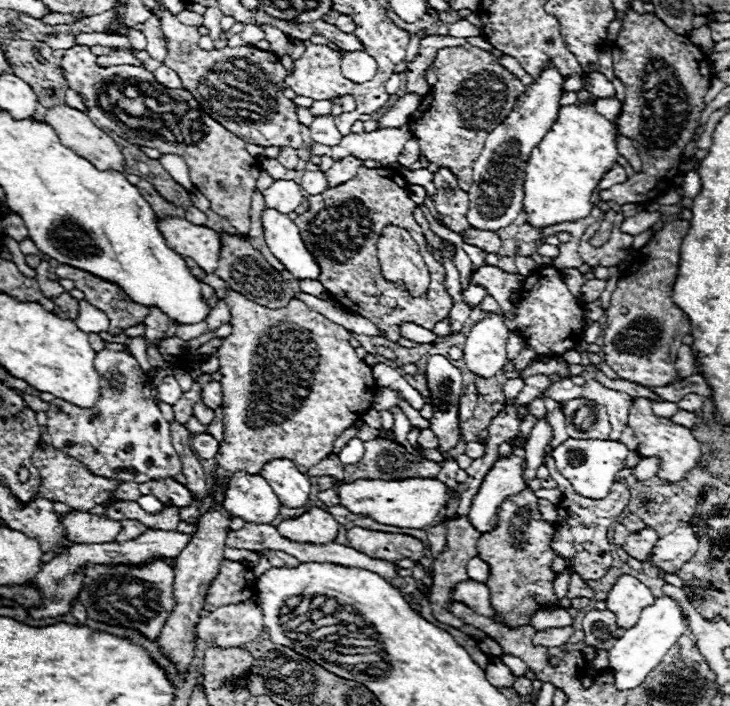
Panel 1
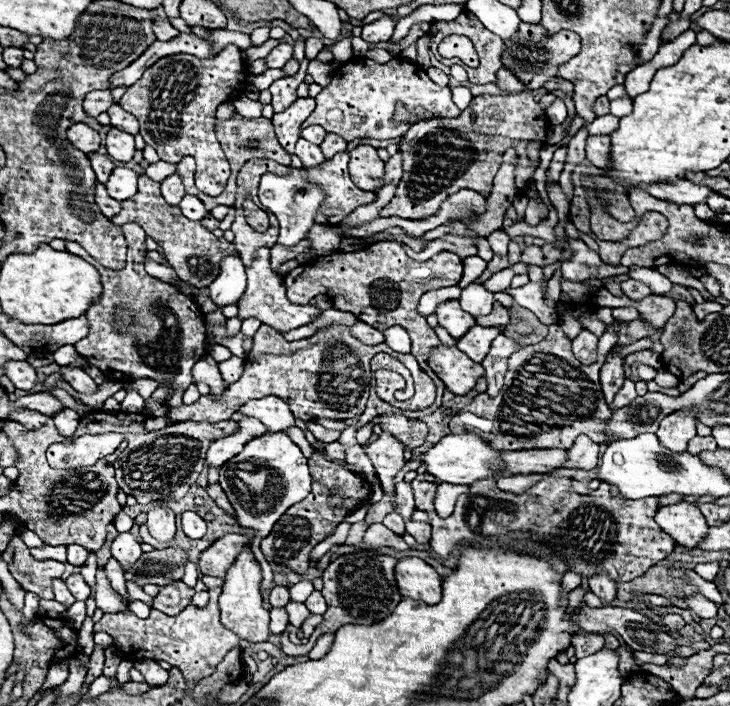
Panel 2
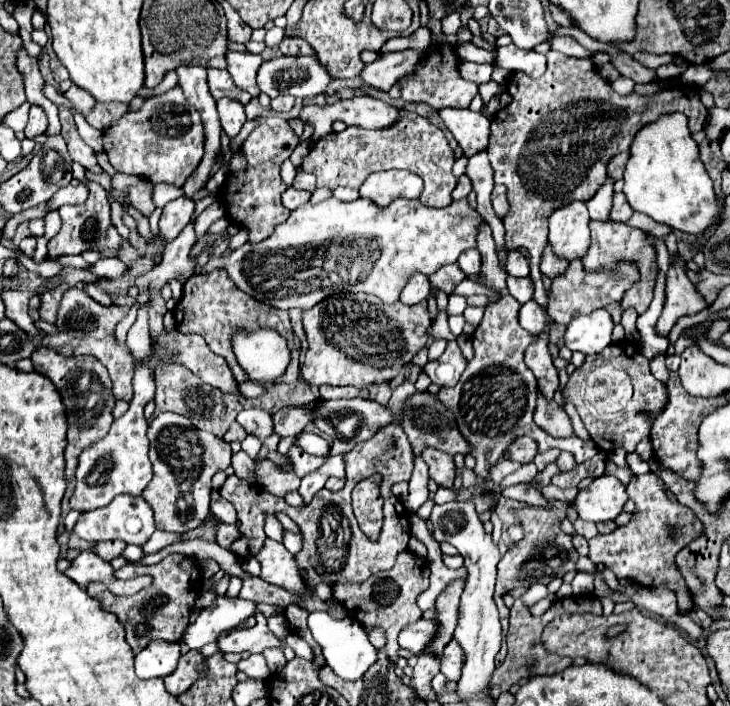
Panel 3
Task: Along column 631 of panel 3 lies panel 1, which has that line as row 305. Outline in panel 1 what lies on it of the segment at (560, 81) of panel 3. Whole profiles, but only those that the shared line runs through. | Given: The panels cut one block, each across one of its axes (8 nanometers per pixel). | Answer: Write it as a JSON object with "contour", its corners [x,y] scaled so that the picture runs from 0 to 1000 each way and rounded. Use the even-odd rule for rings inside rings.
{"contour":[[[82,374],[77,382],[79,394],[96,394],[96,397],[112,397],[115,402],[121,402],[121,408],[129,411],[134,428],[134,436],[148,448],[151,453],[151,465],[148,470],[153,476],[167,473],[167,467],[173,467],[175,462],[186,462],[192,456],[197,456],[200,445],[205,442],[205,436],[197,436],[192,431],[184,431],[184,425],[175,425],[173,414],[162,405],[162,402],[148,402],[145,397],[137,397],[132,391],[126,391],[123,385]]]}

